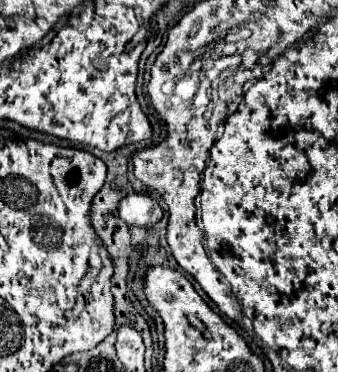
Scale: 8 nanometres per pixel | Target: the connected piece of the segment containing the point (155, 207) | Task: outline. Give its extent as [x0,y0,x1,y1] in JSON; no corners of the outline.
[118,194,162,226]

